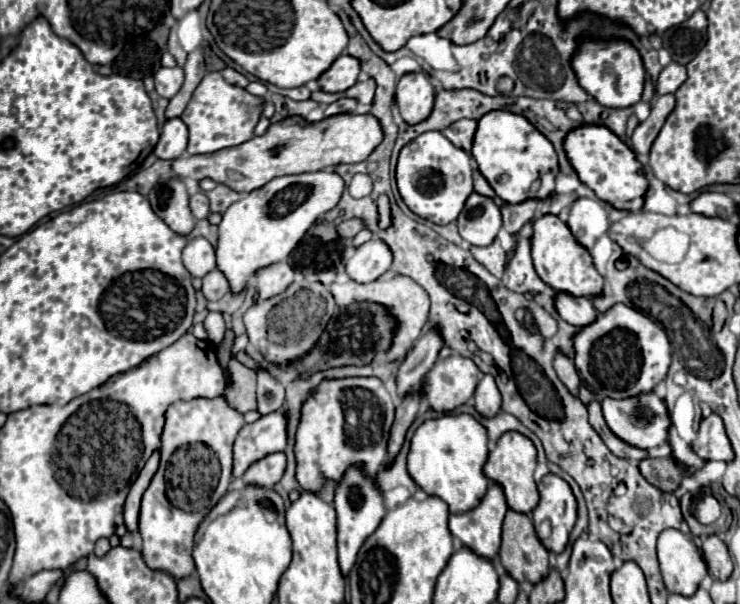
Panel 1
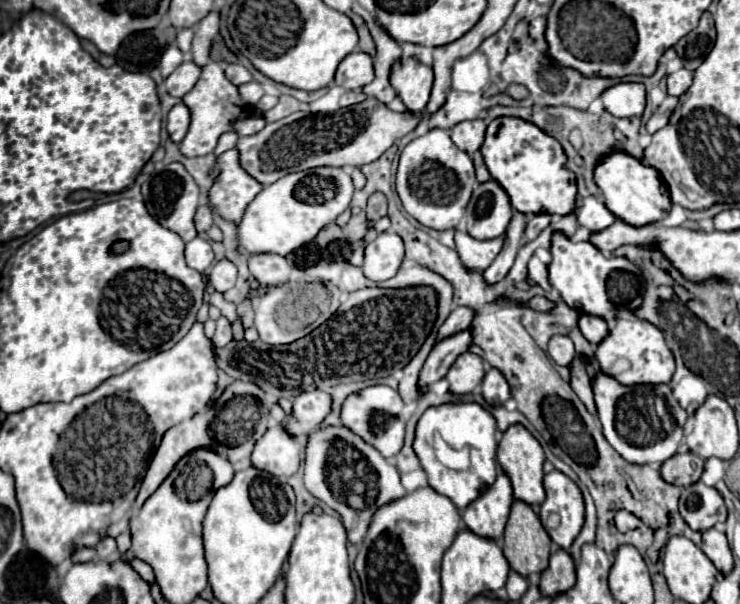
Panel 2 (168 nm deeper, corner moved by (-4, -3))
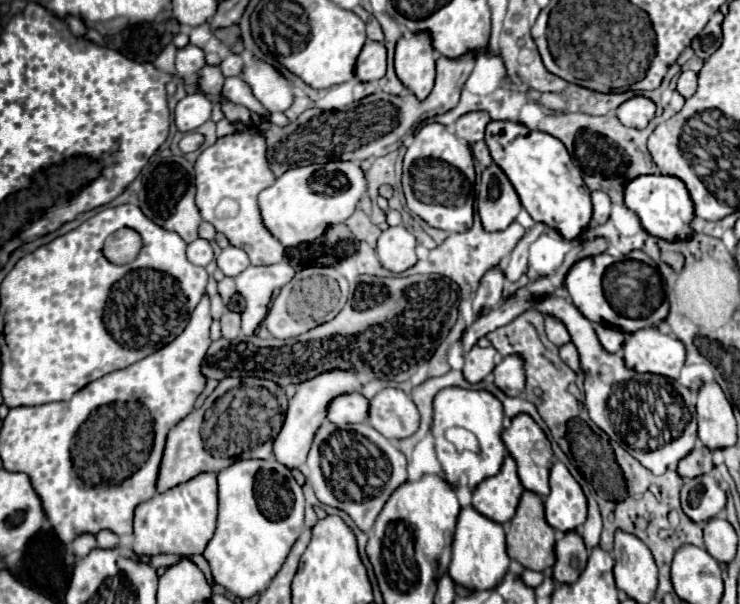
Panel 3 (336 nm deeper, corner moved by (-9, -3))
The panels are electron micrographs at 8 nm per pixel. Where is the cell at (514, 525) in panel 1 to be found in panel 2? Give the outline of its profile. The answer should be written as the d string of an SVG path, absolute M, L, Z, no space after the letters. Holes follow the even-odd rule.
M515 500L503 538L503 554L511 570L521 576L543 572L549 566L549 546L551 538L541 526L539 516L529 504Z

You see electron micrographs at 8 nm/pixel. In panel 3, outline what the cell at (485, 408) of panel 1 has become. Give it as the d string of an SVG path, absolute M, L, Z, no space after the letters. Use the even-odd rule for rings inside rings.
M510 354L498 362L494 368L496 386L508 396L520 396L526 386L526 372L522 370L522 358Z

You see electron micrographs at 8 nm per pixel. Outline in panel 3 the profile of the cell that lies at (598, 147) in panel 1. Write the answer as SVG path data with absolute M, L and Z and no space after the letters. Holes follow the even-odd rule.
M638 176L634 178L624 192L624 202L630 210L638 214L642 220L642 226L652 234L662 240L674 242L678 238L690 238L694 234L692 230L692 218L694 218L694 202L690 202L690 194L684 186L682 180L674 176Z

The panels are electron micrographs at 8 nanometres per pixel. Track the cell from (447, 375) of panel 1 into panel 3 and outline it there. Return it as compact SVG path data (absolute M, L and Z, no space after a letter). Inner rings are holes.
M474 346L466 354L466 364L462 370L464 378L470 384L478 384L480 380L484 380L496 366L496 354L498 354L498 350L494 350L494 346L488 346L488 348Z

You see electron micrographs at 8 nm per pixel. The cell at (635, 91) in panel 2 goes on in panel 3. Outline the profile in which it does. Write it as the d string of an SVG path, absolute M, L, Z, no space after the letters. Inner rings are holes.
M634 96L630 98L628 102L624 102L618 110L618 120L624 124L624 126L630 126L630 128L646 128L648 122L654 118L654 112L656 112L656 106L652 100L644 98L644 96Z

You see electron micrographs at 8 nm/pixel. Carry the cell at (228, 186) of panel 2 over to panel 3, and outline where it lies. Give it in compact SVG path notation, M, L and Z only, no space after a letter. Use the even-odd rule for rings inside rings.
M236 126L234 134L218 138L200 152L196 168L196 206L200 216L222 232L230 244L246 250L252 264L276 264L284 258L284 246L266 230L256 196L274 184L274 174L266 158L266 140L258 128Z

